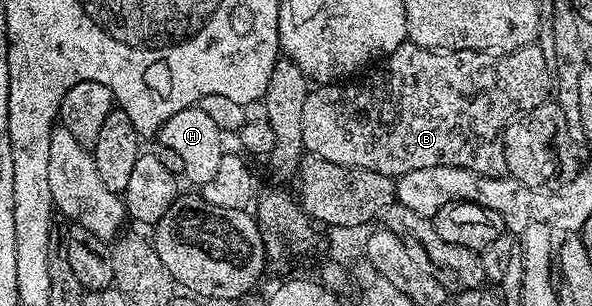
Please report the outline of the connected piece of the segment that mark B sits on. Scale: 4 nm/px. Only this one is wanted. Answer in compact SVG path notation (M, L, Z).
M406 40L395 52L387 55L379 63L381 66L373 74L365 73L360 76L365 76L365 78L357 77L355 80L348 80L343 84L320 84L309 89L306 104L302 104L302 140L305 151L322 160L330 160L339 166L356 166L359 170L385 174L387 178L393 180L406 172L414 172L418 168L434 168L435 166L461 166L491 178L505 177L508 174L508 165L504 159L504 130L517 115L549 101L554 90L554 74L550 69L550 58L546 50L545 54L540 44L523 46L522 49L511 52L489 52L487 50L445 50L441 52L427 50Z

